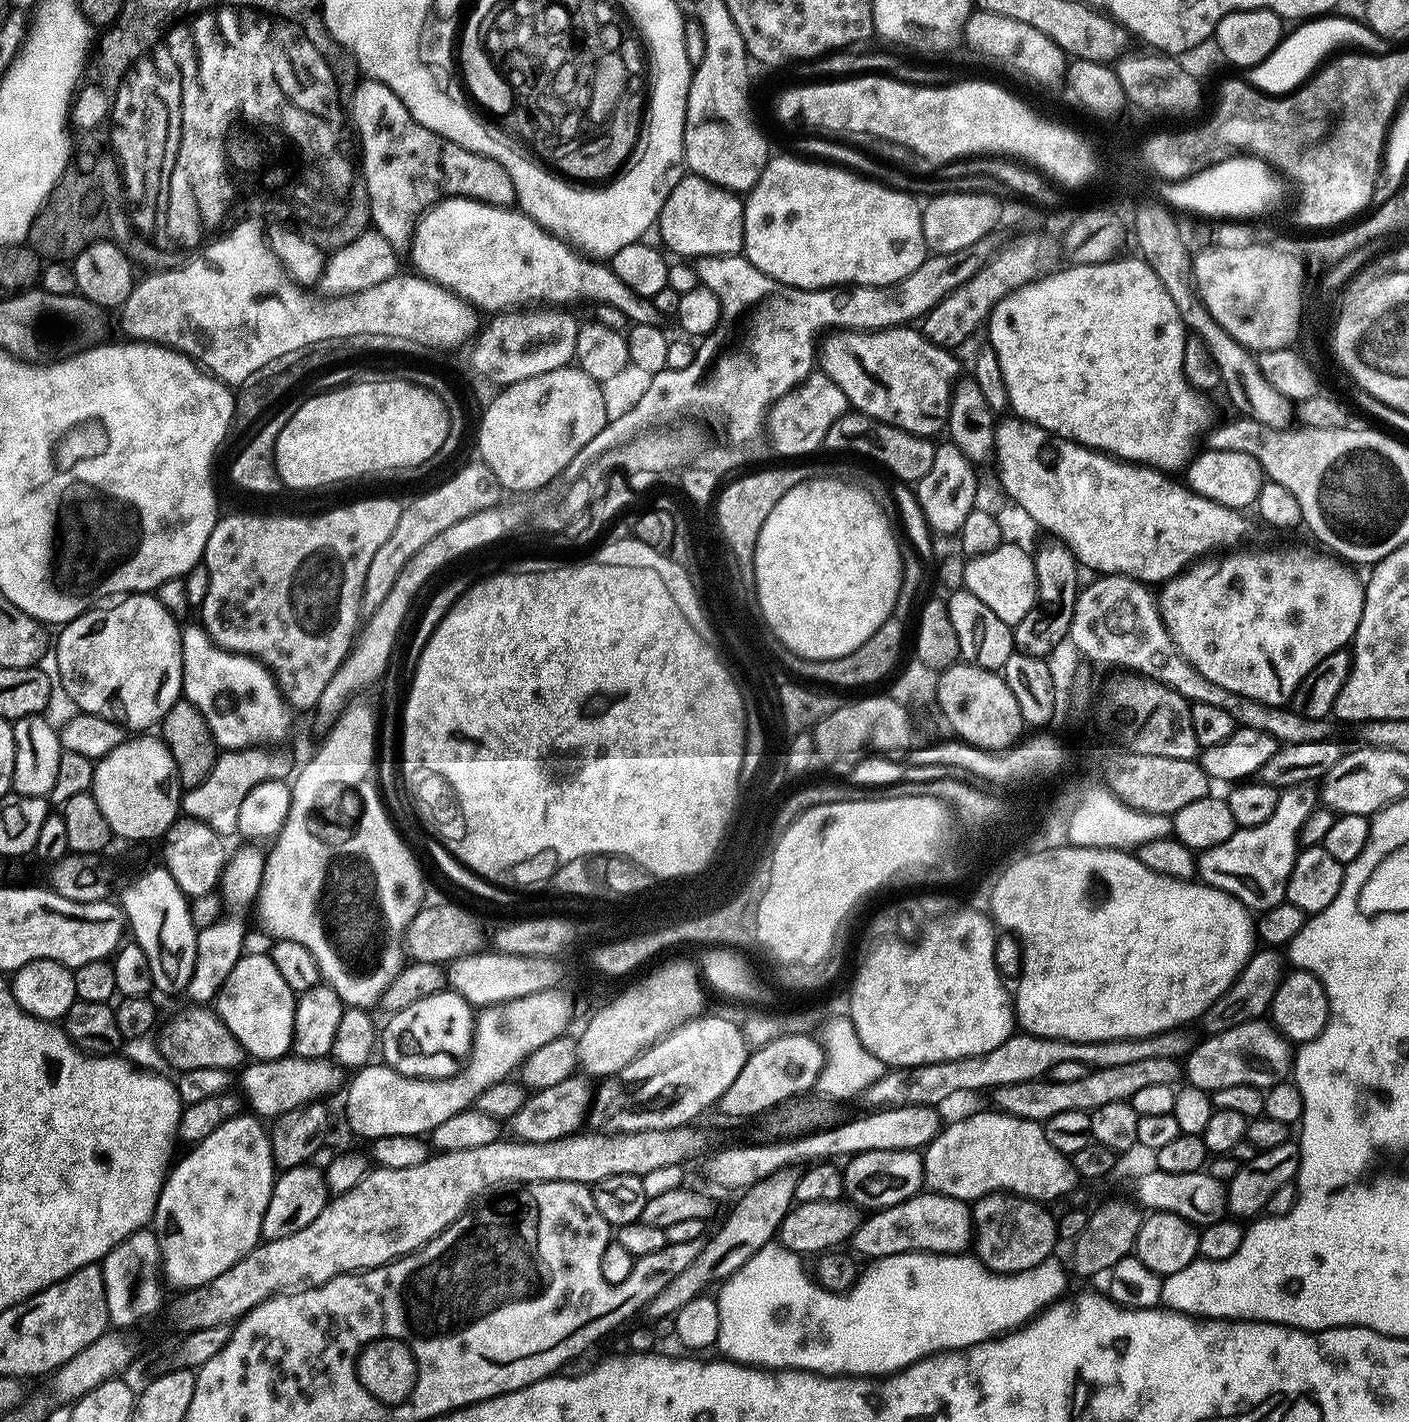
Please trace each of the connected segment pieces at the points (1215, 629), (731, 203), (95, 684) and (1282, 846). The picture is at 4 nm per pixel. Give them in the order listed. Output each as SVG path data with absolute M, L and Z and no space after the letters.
M1272 548L1269 552L1232 552L1220 565L1194 565L1195 563L1193 563L1187 570L1172 576L1159 589L1161 592L1160 596L1158 592L1158 607L1160 609L1160 620L1164 623L1164 629L1168 631L1168 636L1174 642L1177 650L1180 651L1181 658L1198 674L1208 679L1211 684L1217 684L1218 687L1230 690L1234 694L1242 694L1246 698L1260 700L1263 704L1280 706L1288 702L1288 699L1295 694L1296 687L1304 679L1305 683L1315 673L1316 667L1327 656L1331 656L1333 652L1341 651L1351 641L1364 609L1364 584L1361 577L1359 580L1351 572L1353 569L1347 563L1337 559L1335 555L1325 554L1323 551L1320 552L1307 552L1304 548Z
M685 174L683 178L670 190L666 202L660 211L658 229L664 239L663 247L669 253L678 252L682 258L699 258L702 256L734 256L744 247L744 200L735 192L718 186L714 182Z
M128 594L117 599L109 608L93 607L59 629L60 637L54 640L56 668L60 671L58 684L77 705L79 711L106 718L125 729L152 730L181 699L184 687L184 659L180 649L182 628L177 617L162 606L152 594Z
M1283 789L1274 814L1270 814L1262 826L1237 828L1226 842L1205 848L1195 857L1195 871L1199 879L1230 894L1256 914L1269 912L1274 906L1285 903L1290 870L1298 851L1298 831L1313 811L1314 805L1308 801L1304 790Z

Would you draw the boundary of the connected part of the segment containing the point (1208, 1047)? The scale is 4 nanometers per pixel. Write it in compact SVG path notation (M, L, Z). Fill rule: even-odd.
M1267 1019L1248 1020L1207 1038L1209 1040L1201 1039L1186 1057L1187 1083L1206 1093L1211 1094L1226 1086L1243 1084L1252 1084L1256 1088L1267 1090L1271 1084L1285 1079L1293 1071L1293 1045Z

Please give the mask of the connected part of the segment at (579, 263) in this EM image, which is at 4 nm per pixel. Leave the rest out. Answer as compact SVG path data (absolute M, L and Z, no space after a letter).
M453 197L447 200L441 200L434 204L424 215L416 226L416 233L413 236L413 241L410 245L410 253L416 262L415 268L419 275L424 279L431 281L434 284L443 284L450 292L456 293L457 296L462 296L477 309L483 310L485 308L488 312L499 313L501 310L509 309L511 306L522 306L526 300L544 300L540 302L553 302L558 306L568 306L564 304L572 304L575 300L592 300L596 304L609 304L610 306L618 306L618 310L622 310L622 314L626 314L626 318L632 324L645 324L646 326L661 326L665 323L666 317L658 314L658 310L652 304L651 299L634 294L627 288L627 286L618 279L611 270L611 267L602 265L600 262L592 262L596 264L586 264L582 260L576 260L572 255L573 251L566 247L563 243L554 242L551 233L545 232L539 224L534 223L529 216L524 215L519 210L511 210L505 208L495 208L490 204L479 202L476 199L467 199L465 197Z

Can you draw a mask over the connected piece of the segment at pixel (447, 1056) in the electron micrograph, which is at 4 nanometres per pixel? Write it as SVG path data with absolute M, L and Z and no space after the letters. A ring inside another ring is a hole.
M435 992L401 1012L391 1013L387 1019L388 1025L382 1028L382 1060L387 1067L403 1076L417 1076L419 1080L443 1079L459 1071L456 1056L465 1057L472 1044L474 1008L458 993Z

